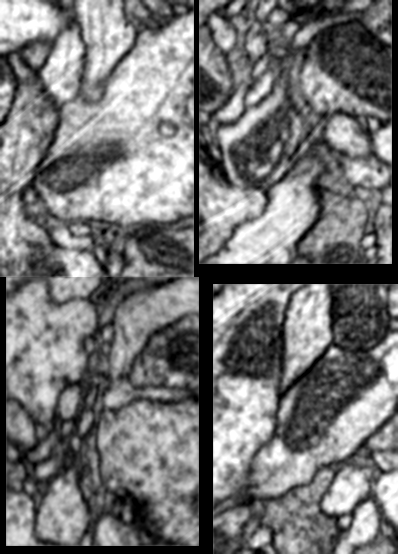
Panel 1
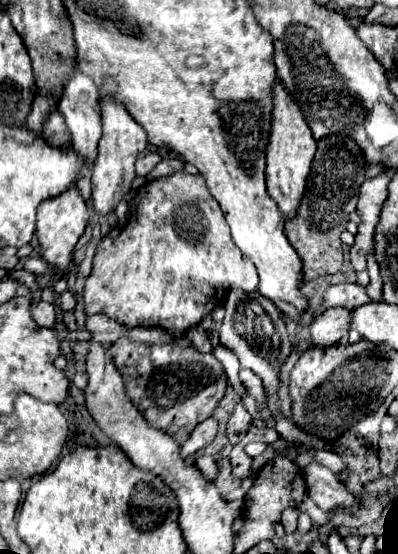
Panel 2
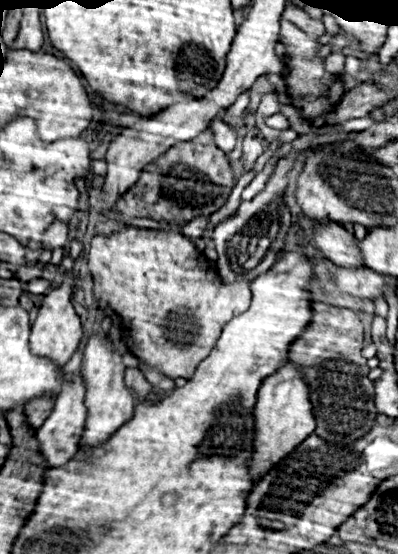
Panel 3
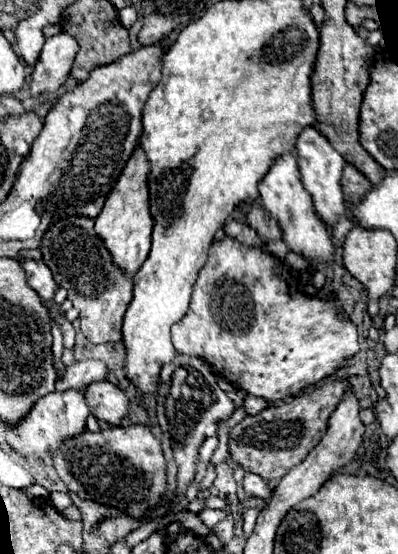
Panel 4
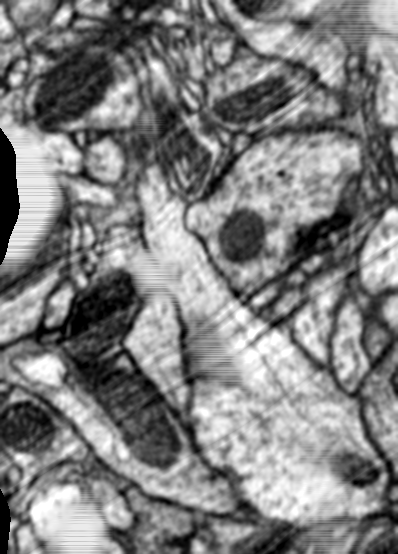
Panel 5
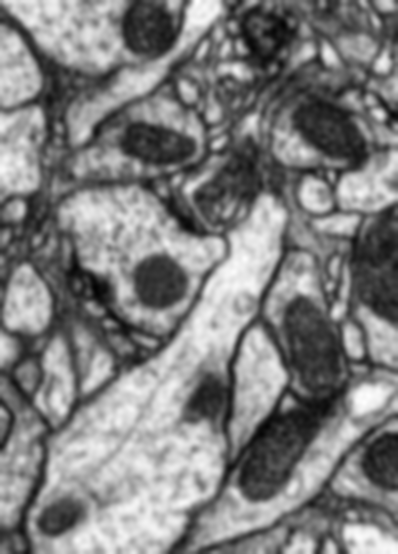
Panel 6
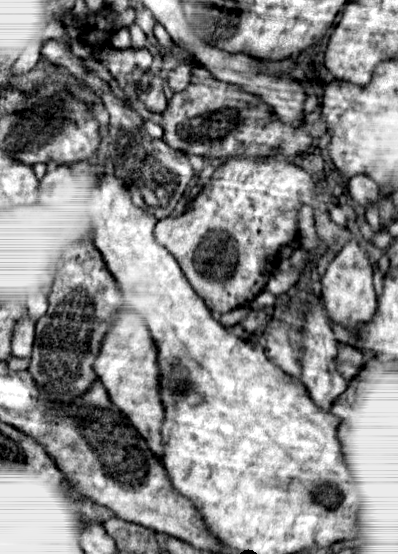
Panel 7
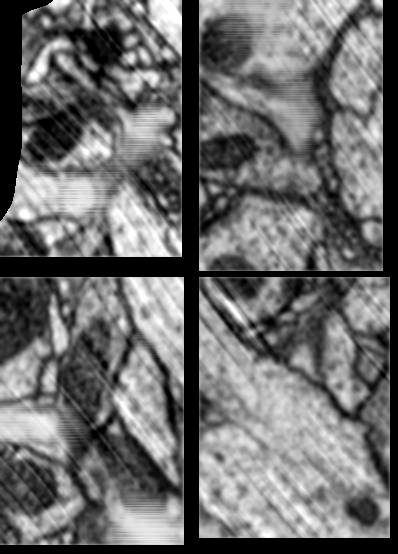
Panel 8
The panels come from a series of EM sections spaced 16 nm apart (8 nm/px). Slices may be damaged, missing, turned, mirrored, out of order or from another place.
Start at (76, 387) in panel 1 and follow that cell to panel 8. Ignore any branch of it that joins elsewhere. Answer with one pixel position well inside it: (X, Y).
(376, 234)

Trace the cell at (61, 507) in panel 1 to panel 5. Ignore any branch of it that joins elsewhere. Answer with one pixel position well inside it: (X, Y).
(383, 262)

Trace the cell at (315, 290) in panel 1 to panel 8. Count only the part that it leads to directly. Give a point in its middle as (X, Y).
(138, 396)

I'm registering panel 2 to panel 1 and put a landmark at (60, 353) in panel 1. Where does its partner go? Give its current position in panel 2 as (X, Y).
(27, 349)

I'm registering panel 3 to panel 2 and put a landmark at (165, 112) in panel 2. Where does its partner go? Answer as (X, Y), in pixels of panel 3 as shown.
(149, 441)

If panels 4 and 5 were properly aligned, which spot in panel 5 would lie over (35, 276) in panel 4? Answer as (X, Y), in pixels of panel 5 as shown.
(54, 308)

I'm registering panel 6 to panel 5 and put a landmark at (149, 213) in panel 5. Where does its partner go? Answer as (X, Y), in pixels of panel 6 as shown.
(273, 235)

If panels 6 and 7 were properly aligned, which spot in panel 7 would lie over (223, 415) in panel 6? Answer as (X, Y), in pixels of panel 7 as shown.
(165, 401)

